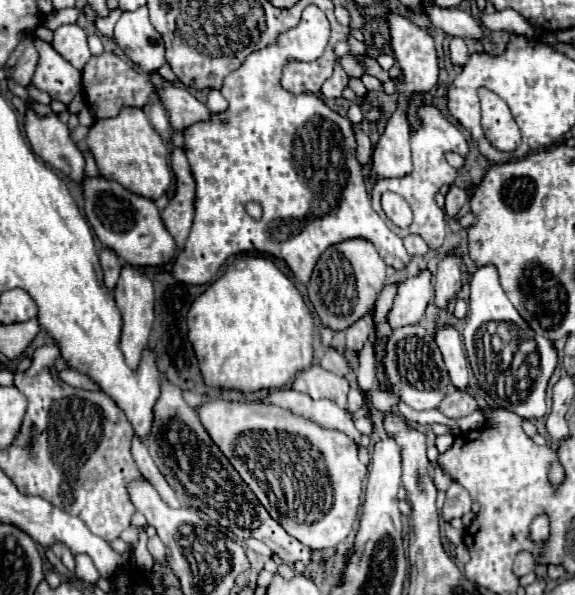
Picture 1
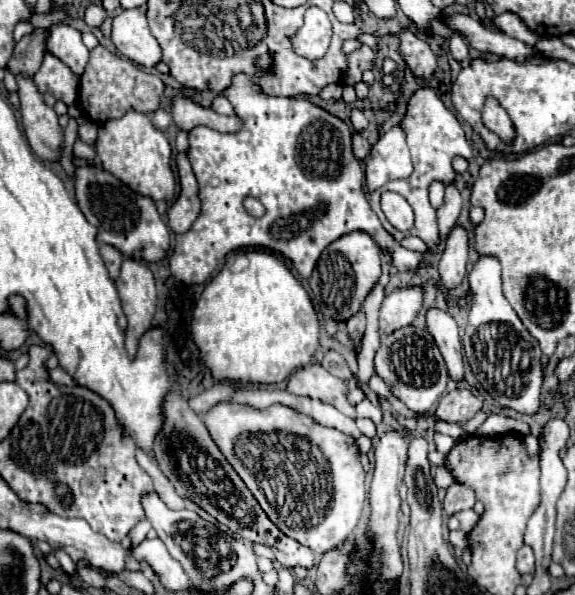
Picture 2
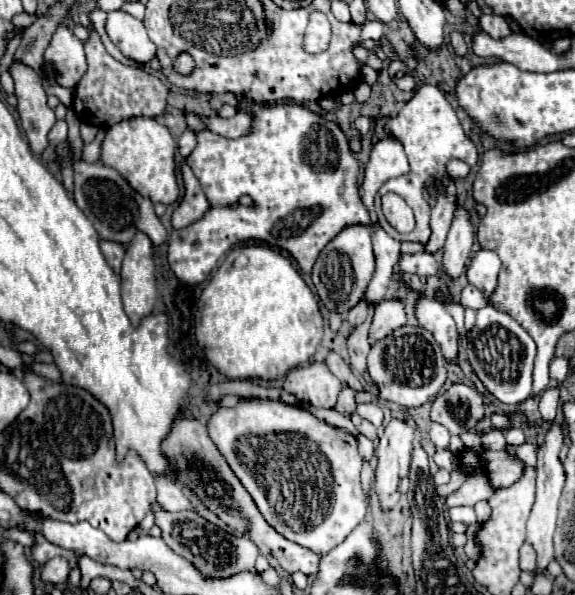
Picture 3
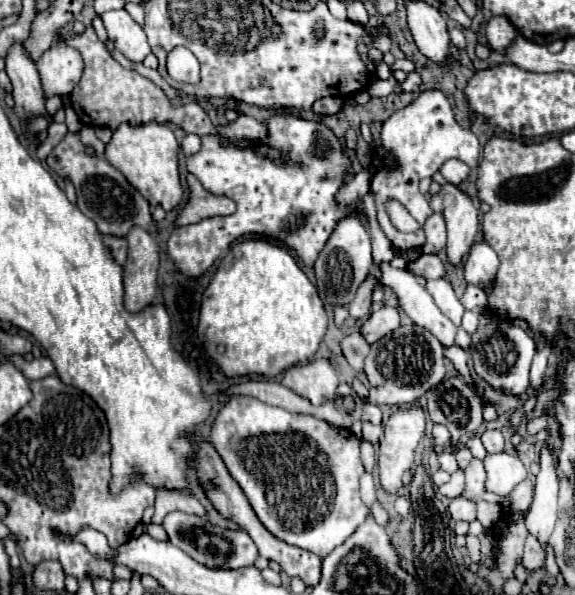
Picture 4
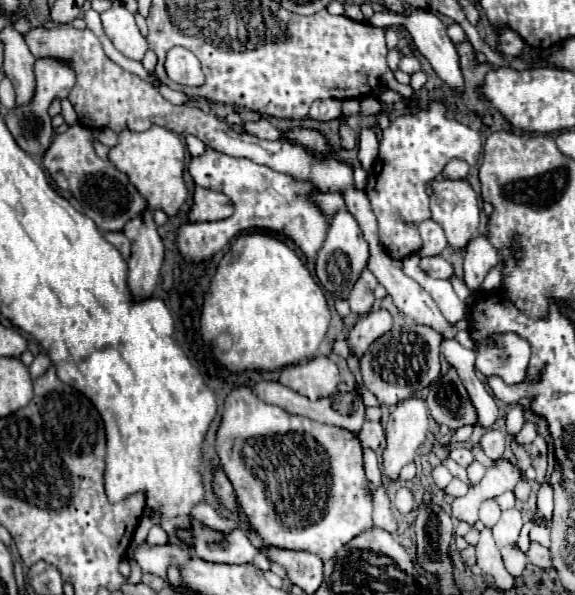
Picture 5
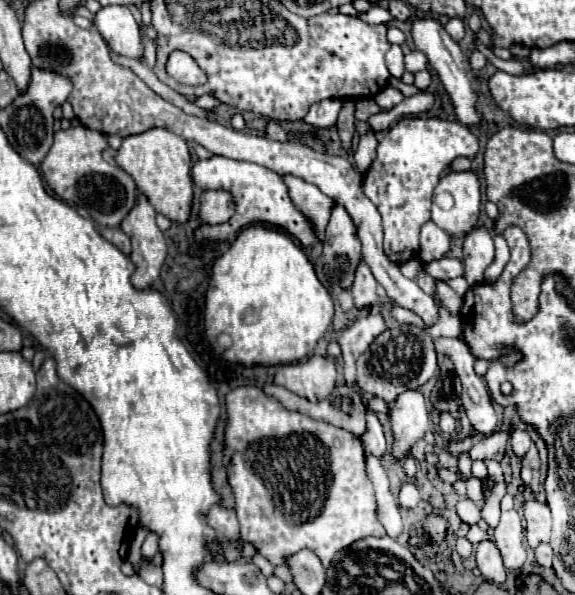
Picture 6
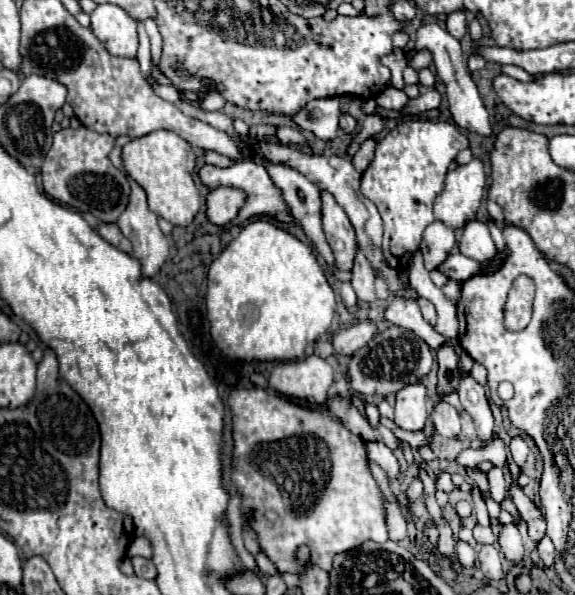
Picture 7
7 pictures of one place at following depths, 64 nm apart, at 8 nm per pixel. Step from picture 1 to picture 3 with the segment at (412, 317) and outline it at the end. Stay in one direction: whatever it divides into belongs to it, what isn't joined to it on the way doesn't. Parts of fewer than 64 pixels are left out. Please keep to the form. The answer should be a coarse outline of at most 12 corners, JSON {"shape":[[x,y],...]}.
{"shape":[[382,300],[374,310],[370,340],[406,324],[402,300]]}

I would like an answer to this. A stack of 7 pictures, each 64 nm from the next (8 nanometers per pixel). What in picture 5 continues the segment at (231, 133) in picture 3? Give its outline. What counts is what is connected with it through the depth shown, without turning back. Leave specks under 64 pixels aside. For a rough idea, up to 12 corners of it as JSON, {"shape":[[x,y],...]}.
{"shape":[[266,120],[242,122],[242,130],[256,138],[280,140],[280,130]]}

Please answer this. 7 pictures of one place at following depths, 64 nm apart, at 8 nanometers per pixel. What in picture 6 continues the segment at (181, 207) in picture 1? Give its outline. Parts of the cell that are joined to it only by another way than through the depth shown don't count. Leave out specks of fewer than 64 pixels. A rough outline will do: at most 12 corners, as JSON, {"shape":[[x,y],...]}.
{"shape":[[224,190],[200,194],[198,218],[206,224],[228,222],[232,196]]}

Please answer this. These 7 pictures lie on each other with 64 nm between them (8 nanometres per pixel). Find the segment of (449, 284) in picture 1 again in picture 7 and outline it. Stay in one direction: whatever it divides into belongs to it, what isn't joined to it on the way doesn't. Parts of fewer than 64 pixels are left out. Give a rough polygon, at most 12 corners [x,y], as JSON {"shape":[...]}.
{"shape":[[478,158],[448,172],[434,218],[452,230],[476,218]]}

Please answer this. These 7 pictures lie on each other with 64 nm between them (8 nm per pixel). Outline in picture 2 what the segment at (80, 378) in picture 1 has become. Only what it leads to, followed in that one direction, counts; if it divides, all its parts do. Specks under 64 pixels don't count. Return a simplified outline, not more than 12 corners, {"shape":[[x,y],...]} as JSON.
{"shape":[[62,368],[50,370],[50,378],[56,384],[76,386],[74,378]]}

